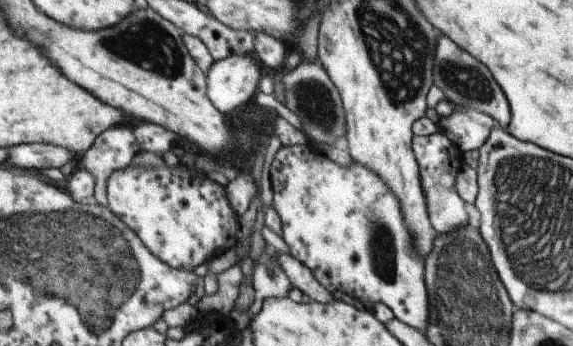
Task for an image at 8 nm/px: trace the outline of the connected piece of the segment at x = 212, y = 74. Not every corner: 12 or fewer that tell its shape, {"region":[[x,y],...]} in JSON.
{"region":[[234,54],[205,73],[226,117],[257,92],[260,63]]}

